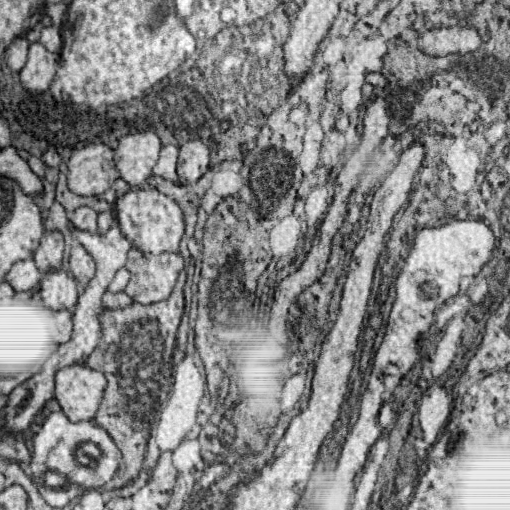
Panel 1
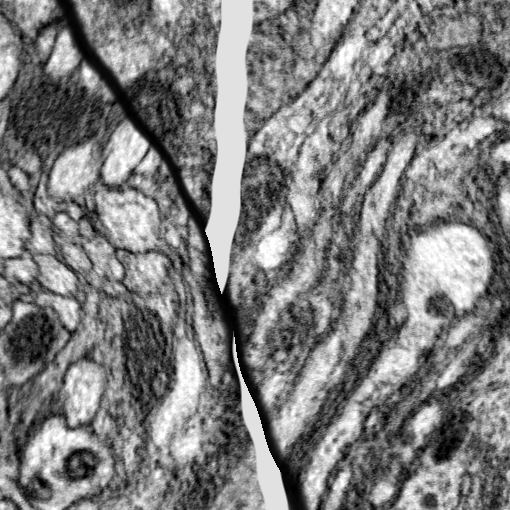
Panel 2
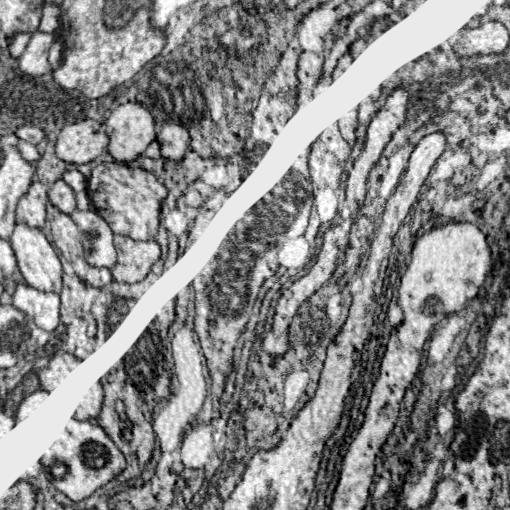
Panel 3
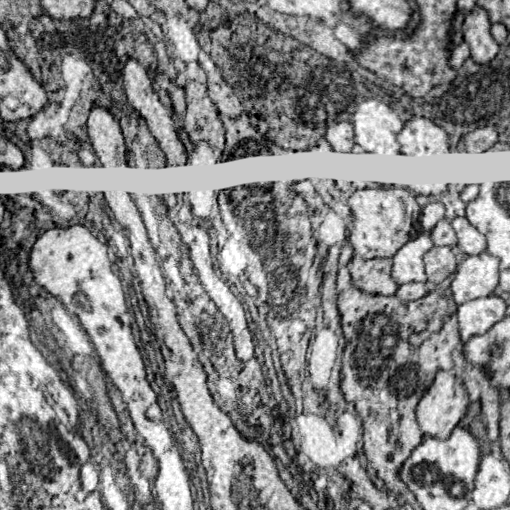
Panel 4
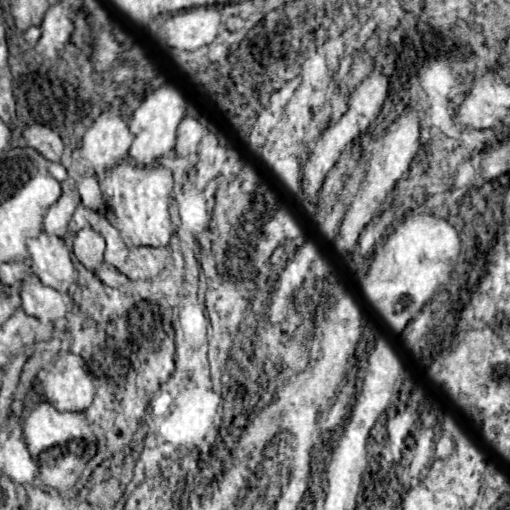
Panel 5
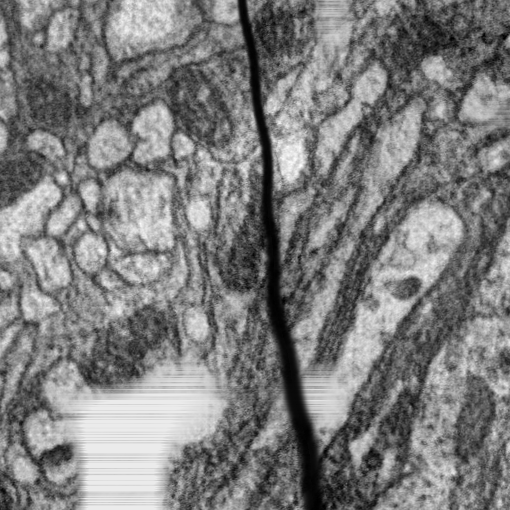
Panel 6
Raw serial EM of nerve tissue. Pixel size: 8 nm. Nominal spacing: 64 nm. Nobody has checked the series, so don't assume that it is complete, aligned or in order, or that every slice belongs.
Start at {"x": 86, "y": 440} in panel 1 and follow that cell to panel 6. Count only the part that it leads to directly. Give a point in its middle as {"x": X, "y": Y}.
{"x": 58, "y": 444}

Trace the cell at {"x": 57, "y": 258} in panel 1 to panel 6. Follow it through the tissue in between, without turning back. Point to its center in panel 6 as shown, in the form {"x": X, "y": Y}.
{"x": 72, "y": 210}

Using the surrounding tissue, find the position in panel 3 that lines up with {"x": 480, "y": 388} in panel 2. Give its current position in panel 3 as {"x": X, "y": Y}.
{"x": 485, "y": 388}

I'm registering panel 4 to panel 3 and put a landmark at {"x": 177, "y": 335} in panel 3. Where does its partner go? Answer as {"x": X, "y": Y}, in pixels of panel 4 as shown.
{"x": 329, "y": 342}

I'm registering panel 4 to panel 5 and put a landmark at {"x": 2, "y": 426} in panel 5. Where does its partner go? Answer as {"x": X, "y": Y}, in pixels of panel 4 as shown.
{"x": 505, "y": 452}

